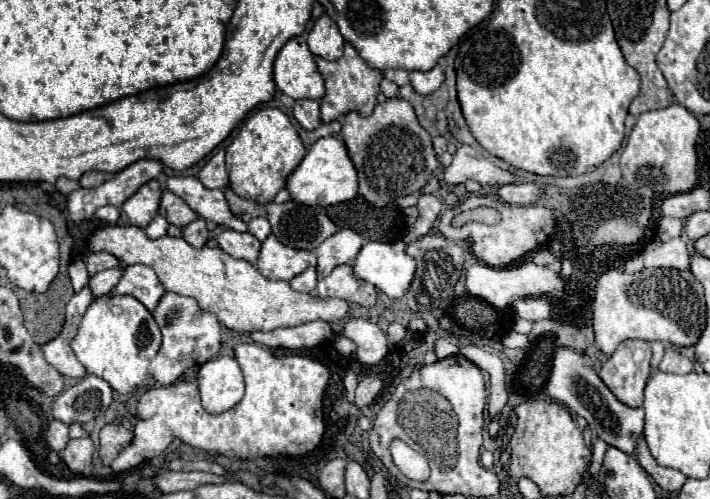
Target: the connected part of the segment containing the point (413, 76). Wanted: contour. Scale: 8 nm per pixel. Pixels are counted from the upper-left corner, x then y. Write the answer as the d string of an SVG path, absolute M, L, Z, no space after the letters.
M438 65L430 71L412 71L410 73L410 83L412 83L414 91L422 93L422 95L438 89L442 85L442 81L444 81L444 71Z

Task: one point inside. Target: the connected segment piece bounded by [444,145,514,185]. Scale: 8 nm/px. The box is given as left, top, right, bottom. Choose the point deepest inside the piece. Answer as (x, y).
(467, 164)

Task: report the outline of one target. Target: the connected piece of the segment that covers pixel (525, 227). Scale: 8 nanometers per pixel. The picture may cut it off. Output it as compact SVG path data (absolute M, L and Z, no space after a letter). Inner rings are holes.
M470 195L468 199L464 199L458 207L454 209L448 209L442 217L440 217L440 223L438 223L438 231L448 237L448 239L454 239L454 241L470 241L472 243L472 253L482 259L484 263L488 263L490 267L506 267L510 265L512 261L524 257L526 253L538 249L540 245L544 245L548 241L548 237L554 233L554 213L546 207L546 209L526 209L526 207L518 207L512 209L508 203L492 197L492 195ZM476 207L494 207L498 209L498 213L502 215L500 223L496 225L484 225L484 223L476 223L476 221L470 221L458 229L450 227L450 219L462 211L468 211L468 209L476 209Z

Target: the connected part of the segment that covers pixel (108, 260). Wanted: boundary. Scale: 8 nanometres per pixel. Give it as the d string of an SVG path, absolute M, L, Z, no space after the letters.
M90 253L86 257L86 265L88 265L88 273L96 275L102 269L110 269L110 267L120 265L120 261L110 253Z

